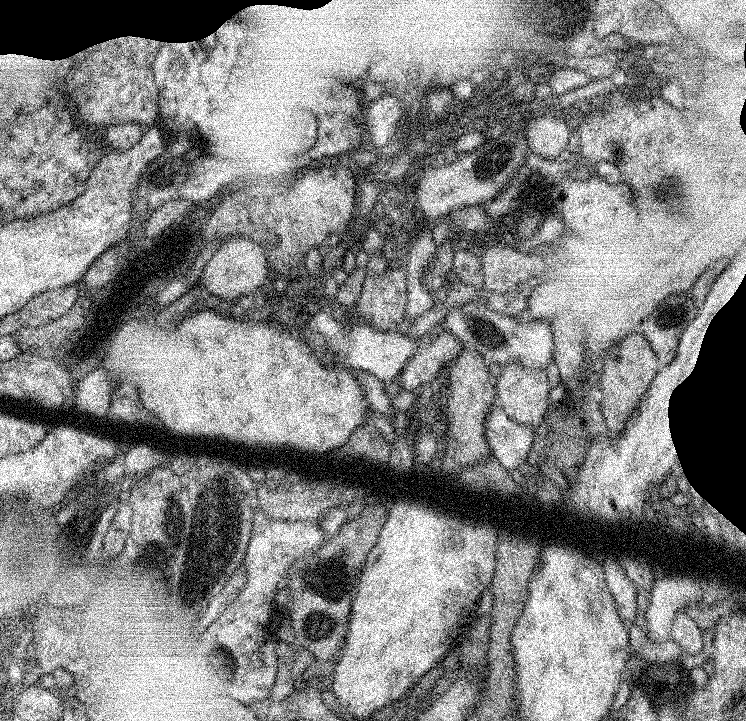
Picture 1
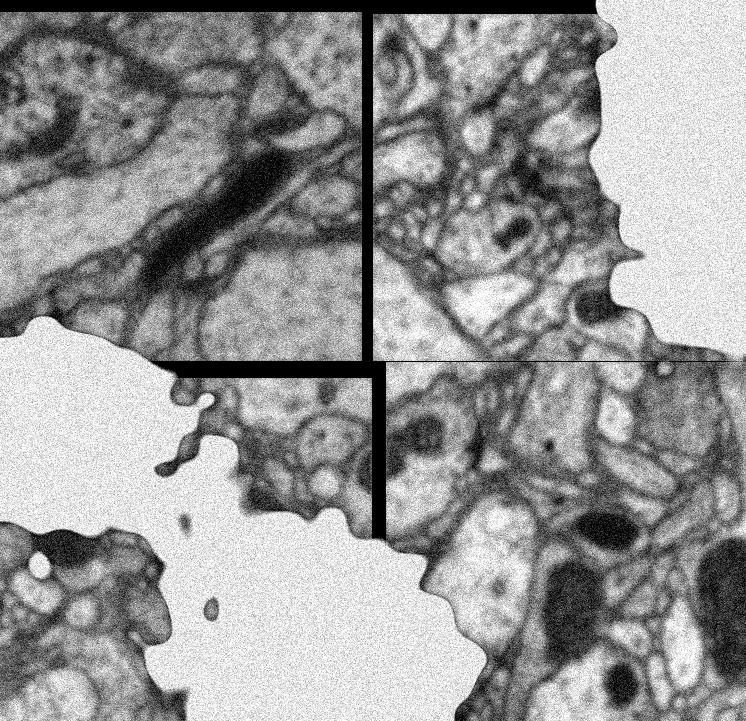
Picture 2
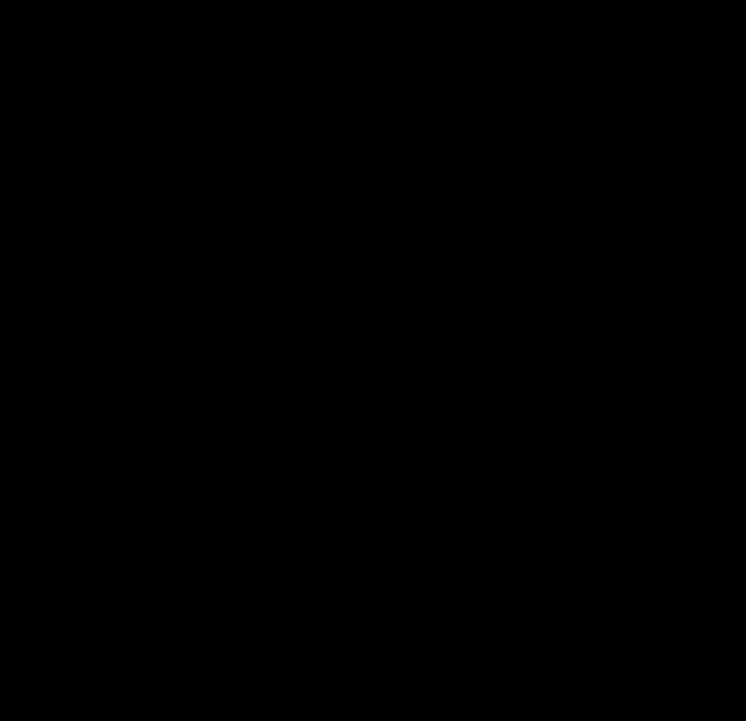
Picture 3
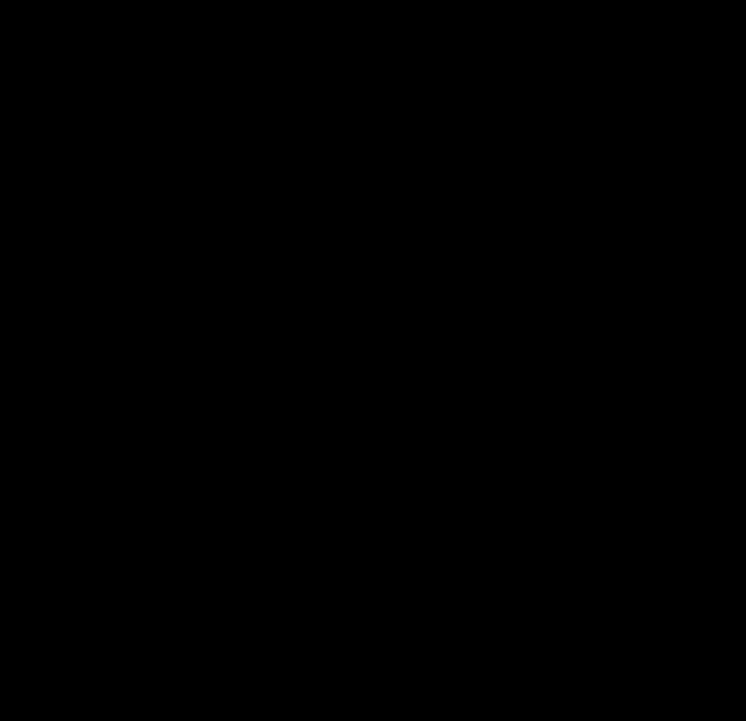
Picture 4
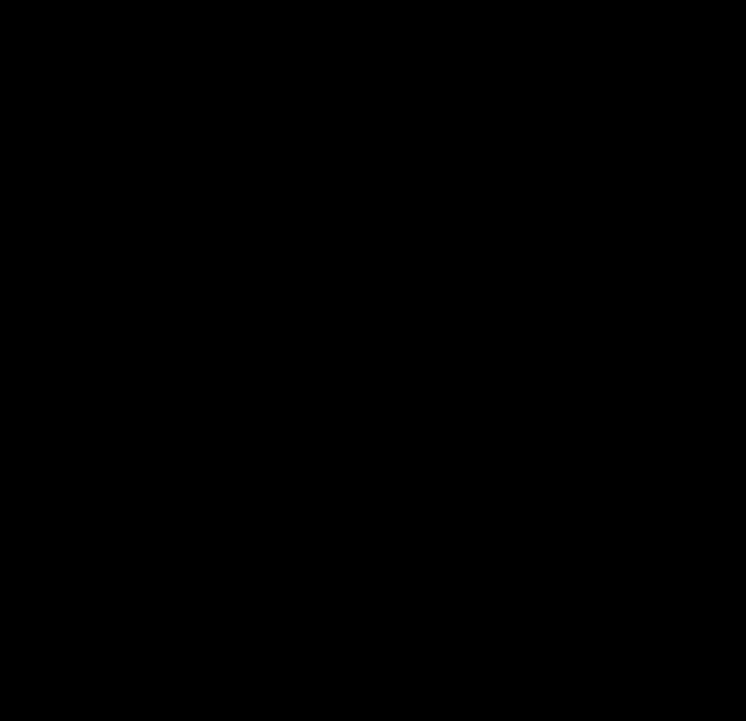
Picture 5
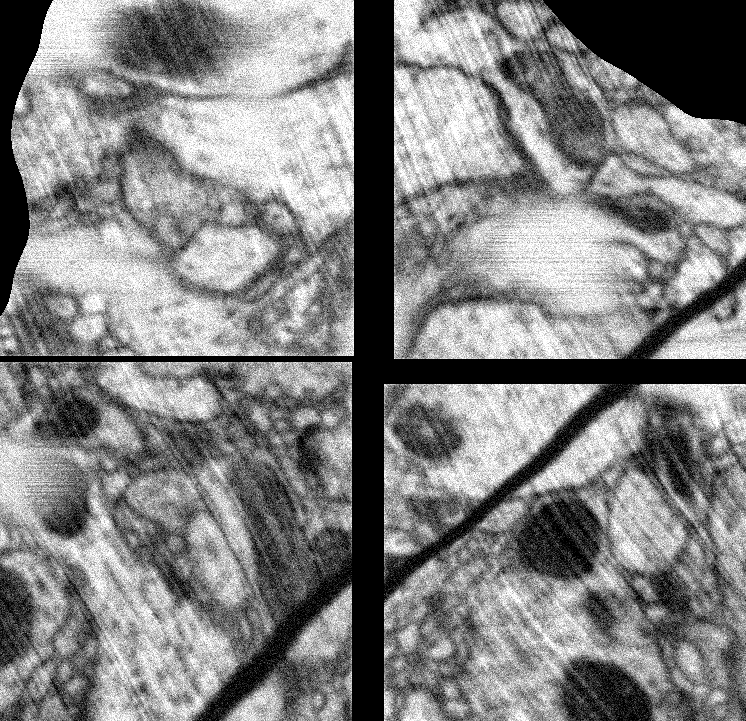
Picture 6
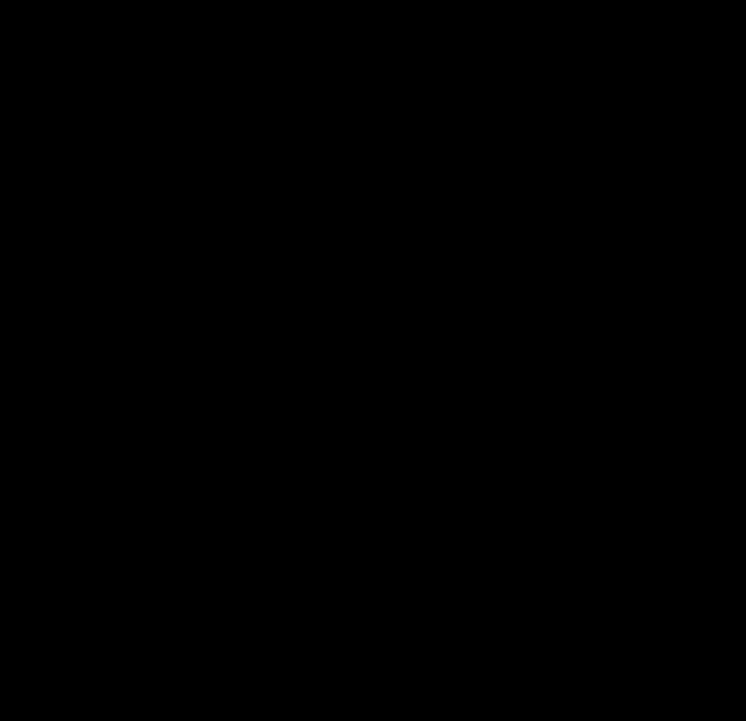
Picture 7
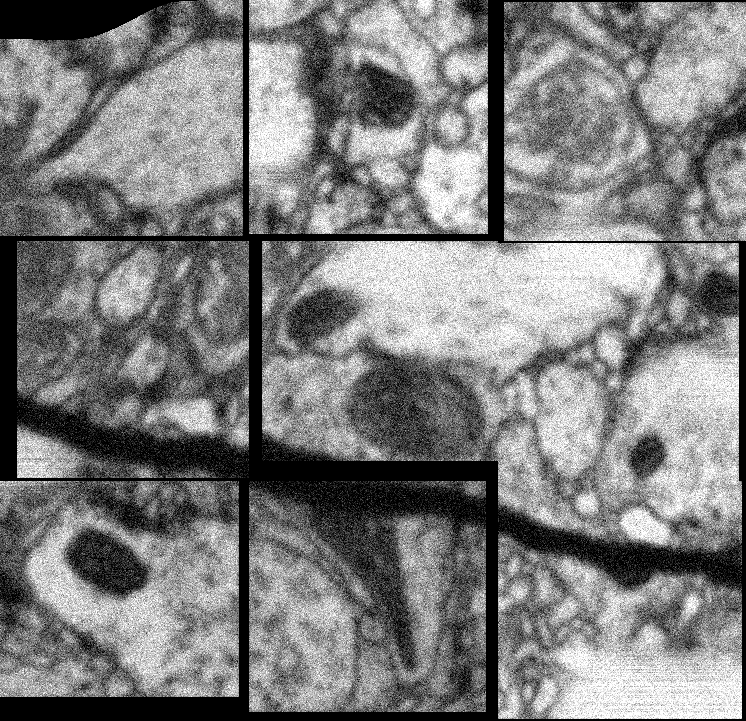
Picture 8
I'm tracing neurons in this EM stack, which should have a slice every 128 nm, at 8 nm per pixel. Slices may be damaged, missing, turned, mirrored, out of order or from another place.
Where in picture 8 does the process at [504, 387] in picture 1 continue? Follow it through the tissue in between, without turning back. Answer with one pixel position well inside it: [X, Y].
[572, 429]

